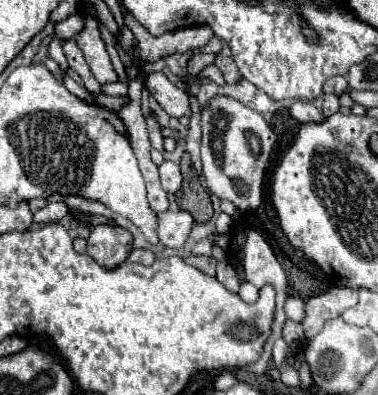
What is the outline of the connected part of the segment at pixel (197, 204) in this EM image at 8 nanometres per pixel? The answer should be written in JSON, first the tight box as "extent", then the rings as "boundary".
{"extent":[175,152,213,222],"boundary":[[[187,152],[181,158],[181,174],[183,174],[183,188],[175,194],[179,208],[193,214],[195,222],[207,222],[213,216],[213,206],[207,190],[201,186],[199,176],[193,170],[191,156]]]}

